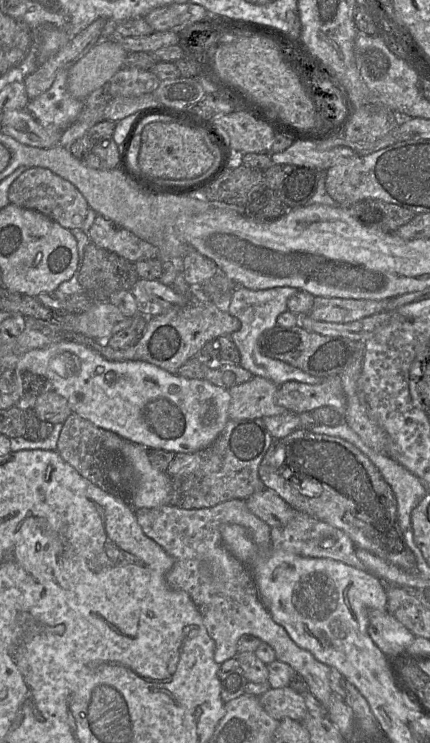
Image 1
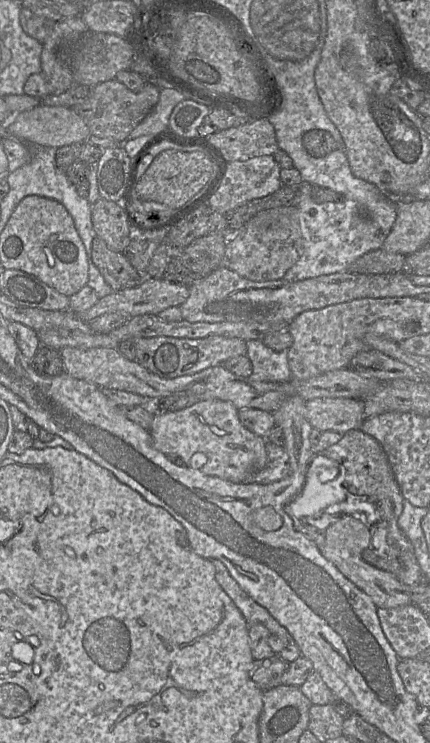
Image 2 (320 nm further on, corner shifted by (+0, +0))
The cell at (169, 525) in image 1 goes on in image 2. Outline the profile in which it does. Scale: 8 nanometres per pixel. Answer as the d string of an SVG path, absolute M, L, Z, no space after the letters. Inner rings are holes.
M209 559L215 567L215 578L242 613L248 625L263 624L271 634L295 643L289 632L261 605L255 602L231 577L227 568L217 559Z

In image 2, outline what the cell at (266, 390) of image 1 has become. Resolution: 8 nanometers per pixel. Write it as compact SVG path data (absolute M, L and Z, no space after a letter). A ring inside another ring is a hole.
M315 398L306 401L306 417L321 432L345 434L360 429L366 419L363 399Z

